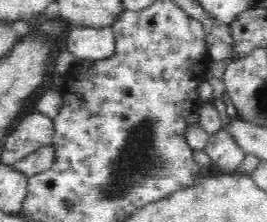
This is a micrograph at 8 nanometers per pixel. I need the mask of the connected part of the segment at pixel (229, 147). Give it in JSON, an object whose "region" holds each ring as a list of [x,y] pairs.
{"region":[[[223,129],[216,134],[209,135],[208,143],[204,146],[204,152],[208,154],[208,158],[212,160],[212,167],[217,168],[218,171],[223,170],[225,174],[233,174],[240,172],[241,163],[243,162],[245,154],[240,150],[240,147],[232,140],[229,134],[223,132]]]}

